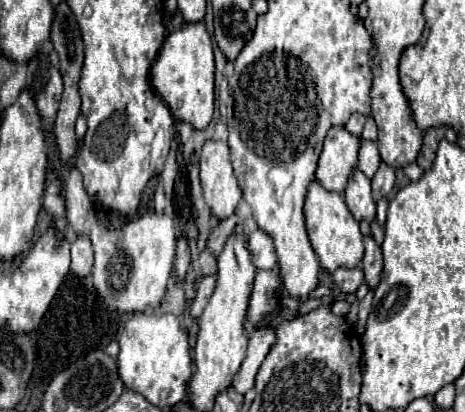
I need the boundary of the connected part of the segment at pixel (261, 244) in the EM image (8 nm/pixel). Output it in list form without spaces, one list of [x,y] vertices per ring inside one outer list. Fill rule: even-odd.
[[[255,230],[249,236],[249,250],[253,252],[253,264],[255,264],[255,268],[273,270],[277,266],[275,246],[273,246],[273,240],[271,240],[271,236],[267,232]]]

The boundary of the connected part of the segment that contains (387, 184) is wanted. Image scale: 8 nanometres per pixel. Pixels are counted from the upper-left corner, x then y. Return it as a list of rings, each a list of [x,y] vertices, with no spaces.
[[[381,162],[381,166],[379,166],[375,178],[371,180],[371,186],[373,186],[373,198],[375,198],[375,200],[385,198],[385,196],[393,190],[393,186],[395,186],[395,178],[397,178],[397,176],[395,176],[395,168],[389,166],[389,164],[385,164],[385,162]]]

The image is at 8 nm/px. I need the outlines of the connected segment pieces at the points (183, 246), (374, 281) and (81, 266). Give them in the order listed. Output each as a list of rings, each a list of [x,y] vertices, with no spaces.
[[[183,236],[177,238],[177,254],[175,254],[175,272],[179,278],[185,278],[185,272],[189,268],[191,254],[189,254],[189,244]]]
[[[365,238],[365,256],[363,256],[363,272],[365,272],[365,280],[367,286],[371,290],[375,290],[383,272],[383,256],[381,256],[381,248],[375,244],[373,238]]]
[[[77,236],[71,242],[71,270],[77,276],[89,276],[93,268],[93,248],[89,236]]]

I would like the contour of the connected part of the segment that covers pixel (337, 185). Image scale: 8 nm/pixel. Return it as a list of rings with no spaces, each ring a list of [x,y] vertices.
[[[341,126],[331,128],[329,136],[325,138],[325,146],[321,152],[315,178],[327,190],[335,190],[343,194],[353,170],[357,168],[359,148],[361,148],[359,136],[353,136]]]

